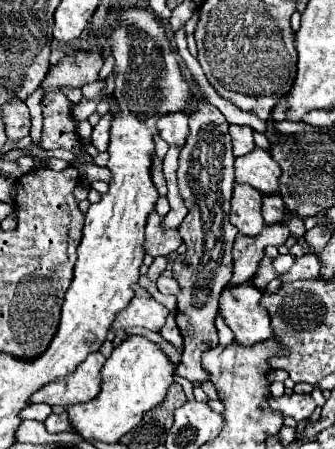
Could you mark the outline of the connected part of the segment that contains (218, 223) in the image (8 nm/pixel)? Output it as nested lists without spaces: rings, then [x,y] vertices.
[[[196,99],[196,111],[194,115],[188,115],[190,121],[190,135],[186,147],[180,151],[180,167],[178,167],[178,187],[180,195],[188,207],[188,215],[180,225],[180,235],[186,243],[186,253],[178,255],[172,265],[174,279],[180,285],[180,295],[178,295],[178,311],[176,311],[176,323],[180,327],[180,333],[184,337],[184,357],[178,365],[176,375],[184,377],[192,383],[202,383],[208,379],[206,371],[202,369],[202,353],[218,345],[218,331],[214,325],[214,319],[218,317],[218,299],[222,289],[228,285],[232,277],[232,245],[234,237],[238,235],[238,229],[230,223],[230,199],[232,199],[232,189],[234,189],[234,155],[232,155],[232,145],[230,145],[230,135],[228,135],[228,121],[224,115],[210,105],[208,101]]]

